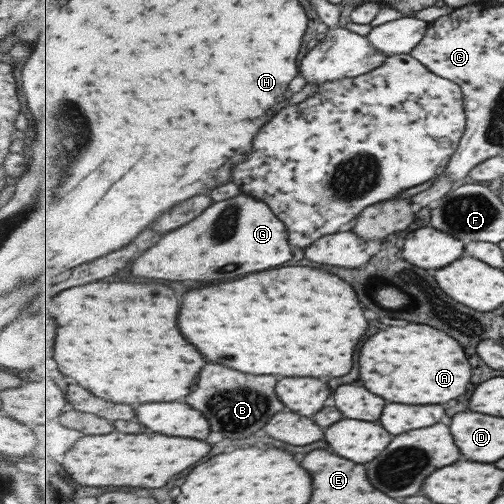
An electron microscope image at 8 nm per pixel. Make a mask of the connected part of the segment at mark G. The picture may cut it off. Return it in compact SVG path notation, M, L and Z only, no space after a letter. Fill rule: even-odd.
M242 193L234 198L213 203L213 206L209 206L199 218L195 218L195 220L191 220L189 224L185 224L185 226L181 226L181 228L169 232L165 238L161 238L158 241L159 244L157 244L157 246L151 247L149 252L145 251L143 256L139 256L139 260L133 264L133 274L139 276L139 278L157 278L157 280L173 280L173 282L185 282L185 280L197 280L197 282L231 282L231 280L239 280L243 274L251 274L251 272L275 268L275 266L281 266L281 264L289 262L289 260L293 258L293 250L291 250L289 240L290 236L287 232L286 224L271 210L270 205L258 200L256 197Z

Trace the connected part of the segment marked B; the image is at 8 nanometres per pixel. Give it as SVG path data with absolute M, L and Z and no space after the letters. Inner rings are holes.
M207 364L207 368L203 368L203 376L199 378L197 390L187 396L187 402L211 420L213 432L223 432L229 438L233 438L233 434L235 438L249 438L267 426L277 412L285 410L285 404L275 392L281 378L283 376L253 376L223 364Z

